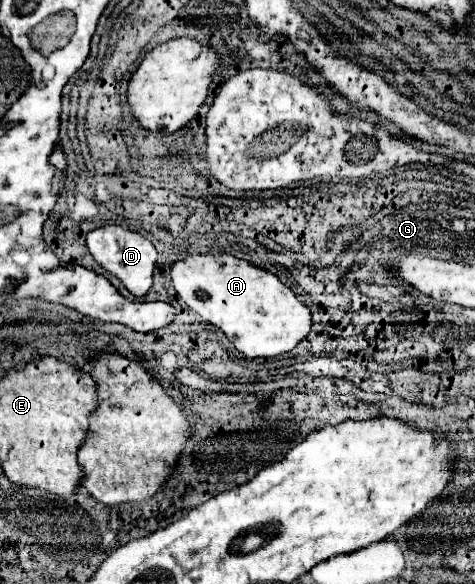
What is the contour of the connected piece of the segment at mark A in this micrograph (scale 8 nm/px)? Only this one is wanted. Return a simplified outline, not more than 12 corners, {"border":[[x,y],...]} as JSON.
{"border":[[232,254],[172,266],[178,296],[244,356],[286,354],[310,310]]}

